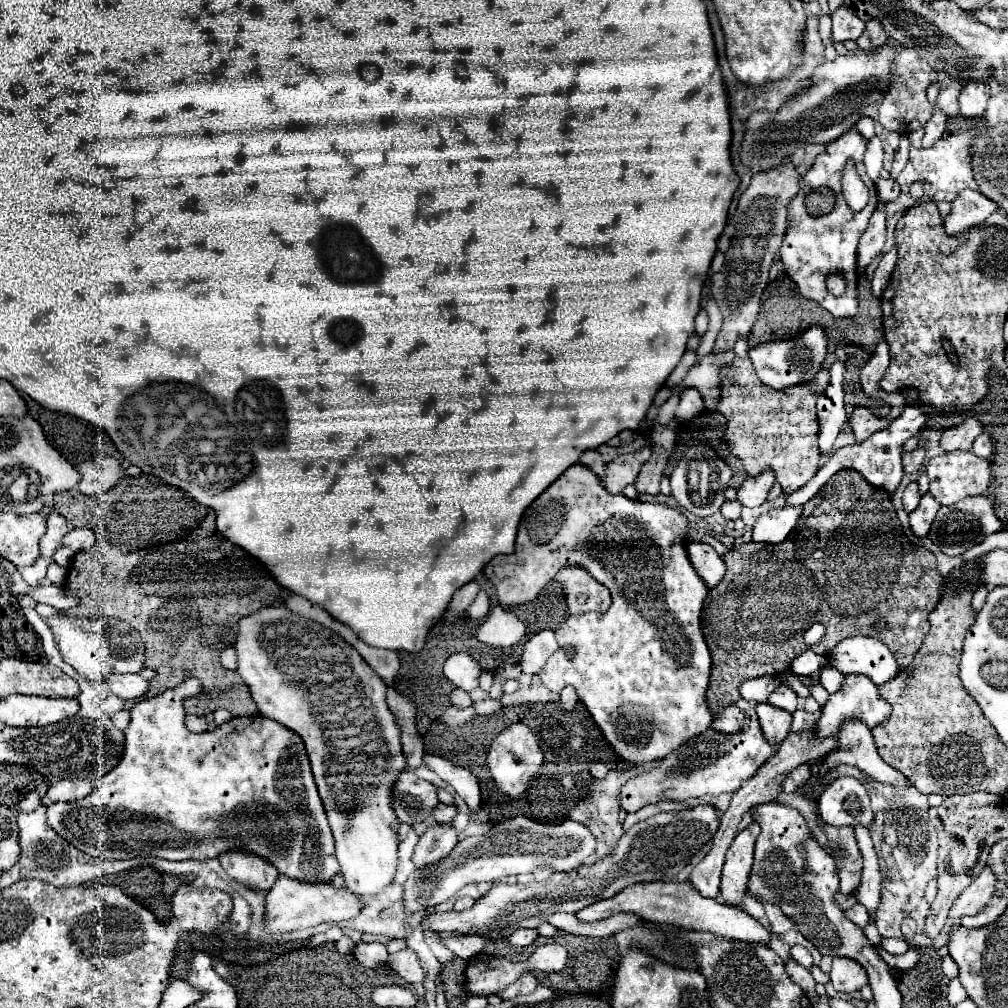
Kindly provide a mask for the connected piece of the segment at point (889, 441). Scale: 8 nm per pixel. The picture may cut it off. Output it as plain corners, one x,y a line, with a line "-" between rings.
906,405
906,407
902,409
900,417
896,417
896,421
892,421
892,425
888,425
886,429
874,433
874,435
868,437
864,443
854,443
854,445
848,445
848,447
840,447
840,449
828,459
828,463
826,463
824,467
820,467
820,471
818,471
818,475
816,475
814,479
810,479
800,491
796,491
796,493
792,493
792,495
786,495
784,505
804,505
804,503
810,501
810,499
818,493
818,489
820,489
834,473
838,473
840,469
856,469
856,471
860,471
860,473
864,475
864,479
866,479
870,485
882,487
882,489
886,489
888,493
894,493
894,489
898,487
898,483
900,483
900,479
902,479
902,473
904,473
904,471
902,471
902,445
904,445
910,437
914,437
914,435
924,427
924,421
926,421
926,417
924,417
924,413
922,413
920,409

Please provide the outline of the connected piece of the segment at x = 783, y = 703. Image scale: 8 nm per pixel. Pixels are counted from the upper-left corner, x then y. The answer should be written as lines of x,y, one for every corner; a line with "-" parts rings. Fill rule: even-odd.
778,685
774,689
774,693
768,697
768,703
772,703
774,707
780,707
784,711
794,713
796,711
796,699
798,699
798,695
788,685

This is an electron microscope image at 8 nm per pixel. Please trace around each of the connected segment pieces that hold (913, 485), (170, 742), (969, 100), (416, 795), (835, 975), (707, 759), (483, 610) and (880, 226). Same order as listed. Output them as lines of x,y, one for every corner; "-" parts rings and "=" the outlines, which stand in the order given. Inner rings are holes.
910,481
910,485
904,489
904,509
906,509
906,513
914,511
918,507
918,501
920,501
918,483
916,481
=
190,677
185,679
179,686
172,689
166,689
163,693
144,699
140,703
134,705
134,709
130,711
132,719
130,725
124,731
124,753
118,761
118,765
108,771
100,781
94,783
92,793
86,799
80,801
70,801
70,803
52,803
48,805
48,823
52,825
52,829
64,837
68,843
72,843
76,849
94,855
94,857
102,857
102,859
130,859
130,857
160,857
160,859
168,859
168,861
186,861
186,859
194,859
194,861
206,861
206,859
214,859
226,851
246,851
252,855
258,855
262,859
266,859
268,863
272,863
280,875
292,877
296,881
332,881
334,875
340,873
340,865
336,861
334,855
334,839
330,833
330,825
324,813
324,803
320,801
314,777
312,777
312,767
308,761
308,753
304,747
304,741
300,739
300,735
292,733
292,729
280,725
278,721
266,719
262,715
244,715
244,717
232,717
228,723
224,723
222,727
216,727
212,733
190,733
184,727
184,716
186,711
182,707
182,699
190,697
198,697
204,691
200,681
-
176,789
180,789
180,813
168,813
168,809
176,809
=
980,81
966,83
960,93
960,115
962,117
982,117
986,103
990,99
990,87
=
404,771
394,787
394,807
402,823
414,825
416,821
428,821
432,811
438,807
440,799
436,787
414,773
=
834,957
832,961
832,971
830,971
830,979
836,991
842,993
852,993
858,991
862,985
868,983
866,971
860,963
856,963
854,959
842,959
842,957
=
756,709
746,711
744,731
738,733
720,733
706,731
698,739
682,745
682,751
676,749
668,757
664,757
662,765
652,769
650,773
638,775
630,779
620,791
620,805
630,813
638,811
648,803
658,803
662,799
696,799
702,795
720,795
726,791
736,791
748,777
756,775
756,769
776,753
780,745
772,745
758,723
=
480,591
478,597
476,597
474,603
468,607
466,613
468,613
472,619
484,619
484,617
488,615
488,611
490,611
490,599
488,599
488,595
486,595
484,591
=
880,201
870,217
868,229
864,231
858,243
858,273
862,273
868,267
868,263
882,251
884,241
886,241
886,203

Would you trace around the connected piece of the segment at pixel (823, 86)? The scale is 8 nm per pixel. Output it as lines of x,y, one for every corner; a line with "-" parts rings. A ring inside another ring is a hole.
884,49
876,57
844,55
834,61
824,59
808,85
804,85
794,97
790,97
780,109
760,109
750,113
744,123
744,139
740,145
740,161
754,173
762,173
790,161
794,149
806,145
828,145
840,133
852,129
862,117
864,109
878,99
878,93
890,85
894,75
892,49

